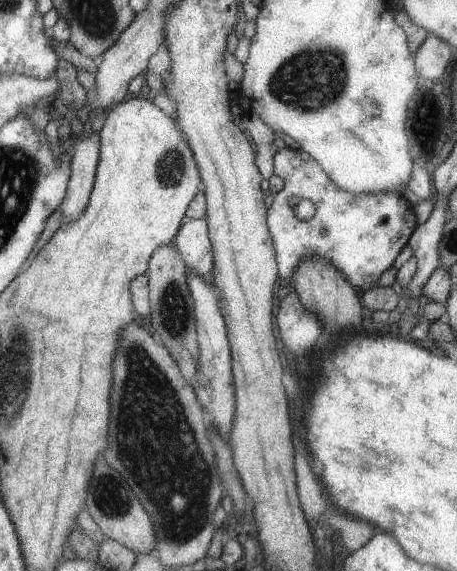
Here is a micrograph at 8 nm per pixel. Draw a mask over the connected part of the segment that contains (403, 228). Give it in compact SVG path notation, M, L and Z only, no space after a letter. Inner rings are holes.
M285 147L277 151L274 157L274 174L284 180L284 189L274 195L274 203L269 210L270 234L274 235L274 243L278 251L278 277L292 281L297 274L298 267L304 259L320 257L326 259L346 277L353 287L364 291L377 286L380 275L392 267L394 259L402 251L402 247L411 239L416 228L416 215L414 207L410 205L411 199L405 195L396 193L366 193L358 195L350 191L344 191L337 187L325 169L318 164L316 159L307 152ZM293 197L310 199L316 206L316 213L308 221L300 221L293 213L290 201Z

